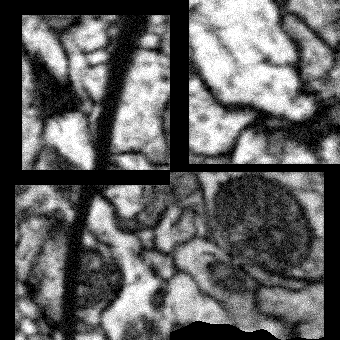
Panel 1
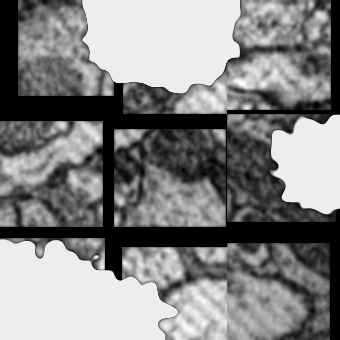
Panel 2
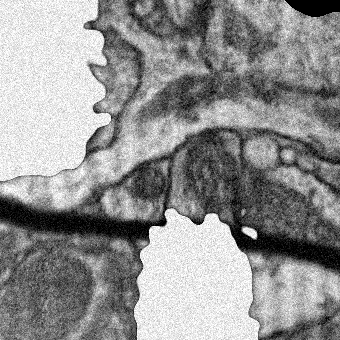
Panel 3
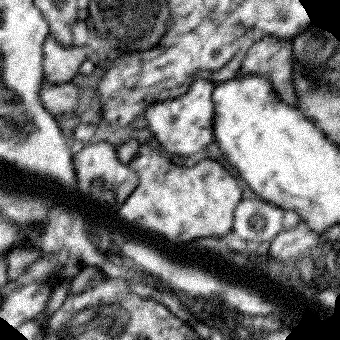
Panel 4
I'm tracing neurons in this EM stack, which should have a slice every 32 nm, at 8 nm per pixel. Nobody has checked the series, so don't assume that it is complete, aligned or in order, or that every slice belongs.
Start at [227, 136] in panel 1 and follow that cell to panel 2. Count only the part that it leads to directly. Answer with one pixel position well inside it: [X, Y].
[144, 272]

